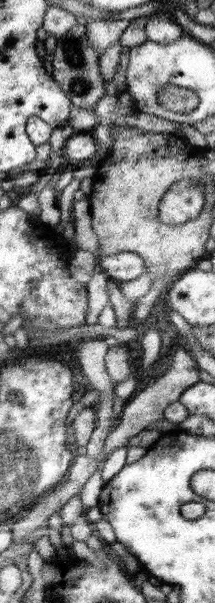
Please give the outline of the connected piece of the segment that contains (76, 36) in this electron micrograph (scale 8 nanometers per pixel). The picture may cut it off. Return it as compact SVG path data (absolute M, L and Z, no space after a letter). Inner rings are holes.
M80 22L65 35L58 38L57 47L54 51L54 59L51 63L53 79L60 84L61 91L72 100L72 105L83 109L93 110L96 103L106 94L103 78L99 69L99 53L89 46L85 23Z

